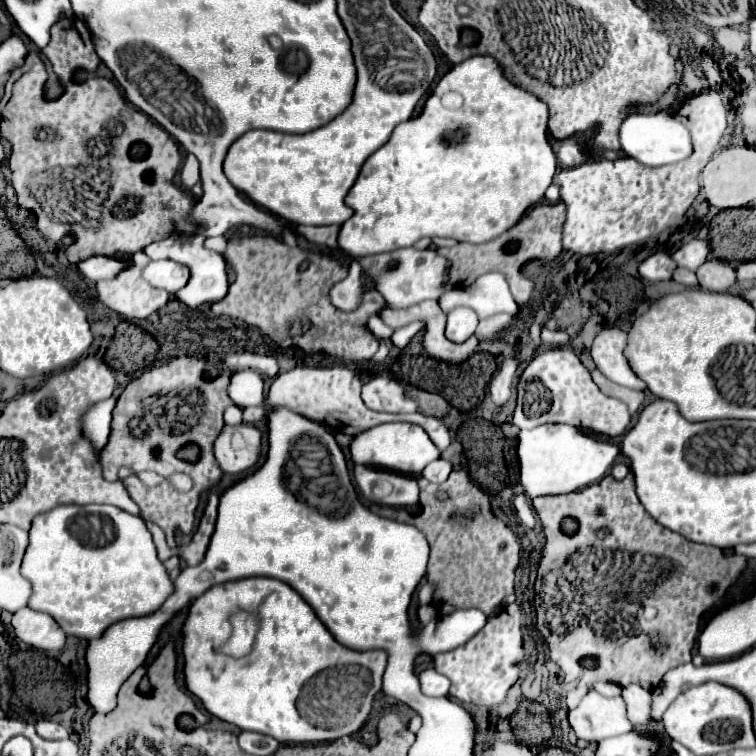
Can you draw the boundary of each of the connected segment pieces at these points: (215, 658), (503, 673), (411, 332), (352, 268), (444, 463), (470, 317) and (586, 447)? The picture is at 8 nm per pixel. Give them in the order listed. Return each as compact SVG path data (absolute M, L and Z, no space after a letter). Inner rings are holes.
M244 578L236 582L226 582L220 586L212 586L210 592L202 594L196 602L192 602L188 610L188 618L184 624L184 676L186 676L186 688L198 696L204 704L204 708L218 716L224 722L230 722L238 726L240 730L250 730L250 732L260 732L266 736L276 738L278 742L288 742L288 744L322 744L322 742L334 742L344 736L356 734L368 720L368 716L356 716L356 722L352 726L330 726L330 728L316 728L310 726L298 712L296 700L304 688L304 684L320 674L322 670L332 670L338 666L362 666L370 670L372 674L372 696L382 690L382 674L384 674L384 658L378 658L378 650L370 652L356 652L348 650L346 646L340 646L332 634L328 634L326 626L316 618L314 610L292 590L286 582L274 580L274 578ZM254 604L256 604L256 614L258 614L258 634L252 646L252 652L242 656L242 658L228 658L226 654L216 652L232 634L232 624L230 618L232 614L244 610L254 614Z
M518 604L506 606L500 614L490 616L486 626L466 644L444 652L436 654L434 660L434 670L448 676L452 686L450 686L450 696L466 702L466 704L478 704L486 708L496 708L506 700L508 690L516 684L520 678L520 664L524 660L524 634L522 634L522 610Z
M414 320L414 322L398 328L398 330L392 334L392 344L402 350L402 348L406 348L406 346L410 344L410 340L412 340L420 330L424 330L424 328L426 328L426 322L424 322L424 320Z
M352 261L349 266L348 276L333 286L330 290L331 302L334 302L339 309L352 311L362 302L365 291L362 288L362 269L357 261Z
M438 458L436 462L430 462L430 464L424 468L422 476L424 476L428 482L442 484L442 482L448 480L450 472L452 472L452 464L450 464L448 460L444 460L444 458Z
M454 308L448 314L448 324L446 324L446 338L450 342L462 344L466 342L478 326L478 316L470 308Z
M544 424L518 434L520 482L530 498L546 494L568 494L586 488L610 472L620 450L616 444L598 440L568 424Z

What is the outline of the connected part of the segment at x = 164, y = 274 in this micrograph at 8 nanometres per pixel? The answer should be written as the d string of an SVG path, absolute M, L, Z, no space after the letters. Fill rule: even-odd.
M158 260L158 262L150 262L146 266L144 278L154 288L162 288L174 296L178 290L182 290L188 284L190 270L178 262L172 262L172 260Z

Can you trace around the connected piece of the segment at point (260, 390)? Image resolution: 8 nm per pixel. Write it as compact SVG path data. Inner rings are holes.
M242 370L236 372L230 380L230 388L228 388L230 398L234 400L236 406L246 408L246 406L260 406L266 400L264 394L264 380L258 372L254 370Z

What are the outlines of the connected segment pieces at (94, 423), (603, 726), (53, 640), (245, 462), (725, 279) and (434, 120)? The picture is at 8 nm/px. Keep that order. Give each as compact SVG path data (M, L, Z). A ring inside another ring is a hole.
M110 398L110 400L98 402L96 406L92 406L92 410L88 410L88 414L84 414L84 430L90 438L90 442L94 442L94 446L98 450L108 442L114 404L116 404L116 400Z
M590 690L584 700L568 712L568 720L578 740L586 742L600 742L610 736L626 734L634 728L626 716L624 698L606 698L596 690Z
M24 608L12 616L12 626L22 642L38 650L62 650L66 644L64 632L50 614Z
M252 424L226 426L214 442L214 454L226 474L242 474L256 466L262 450L262 432Z
M718 258L704 262L696 270L696 276L700 288L708 292L728 292L736 284L736 270L730 264L720 262Z
M476 54L476 56L456 64L448 74L442 76L442 80L436 84L436 88L428 96L422 116L410 118L408 122L398 124L398 128L392 132L390 140L364 162L356 184L352 186L352 190L346 196L346 204L350 208L354 208L354 216L352 216L352 220L342 224L340 236L338 236L338 248L348 252L350 256L364 256L364 254L380 254L380 252L392 252L398 248L414 246L424 236L454 238L458 242L470 242L470 244L482 244L482 242L494 240L496 236L500 236L502 232L512 228L530 206L540 202L544 198L546 188L552 184L552 176L556 174L558 160L548 142L548 120L550 120L548 106L538 96L530 94L522 86L516 86L514 82L504 78L504 70L490 56Z

